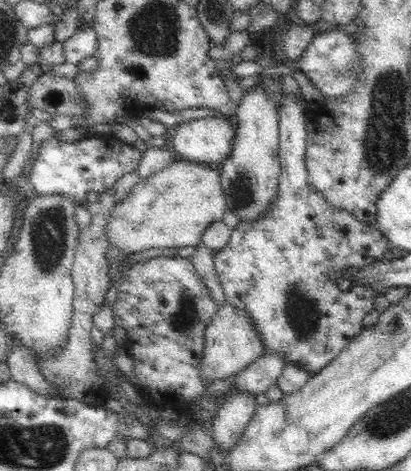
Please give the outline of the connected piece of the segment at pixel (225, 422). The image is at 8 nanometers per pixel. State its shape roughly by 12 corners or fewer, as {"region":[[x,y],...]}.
{"region":[[227,397],[212,421],[214,447],[229,453],[255,415],[255,397]]}

